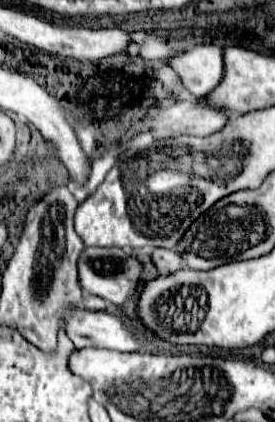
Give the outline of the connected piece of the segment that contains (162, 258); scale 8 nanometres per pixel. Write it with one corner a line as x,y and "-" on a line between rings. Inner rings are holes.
155,249
153,251
153,263
157,265
161,275
173,275
179,269
183,269
183,259
179,259
179,253
169,249

